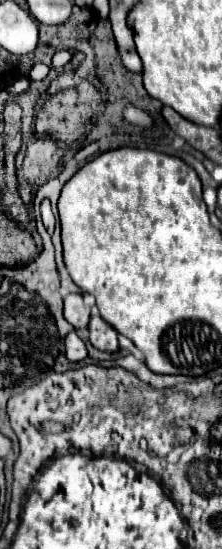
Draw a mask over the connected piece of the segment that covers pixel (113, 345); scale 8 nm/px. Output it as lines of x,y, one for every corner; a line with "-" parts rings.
96,306
92,308
92,318
90,318
90,342
92,346
104,352
116,352
120,348
118,332
100,318

